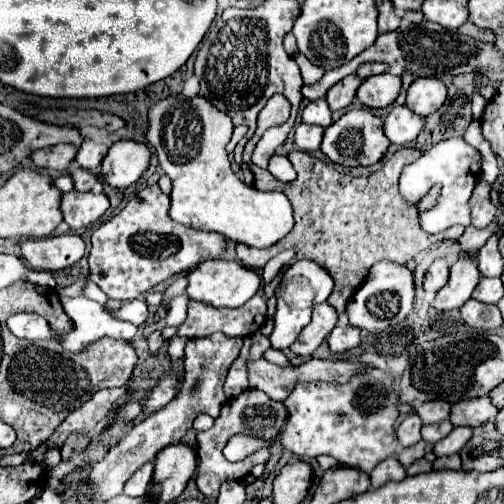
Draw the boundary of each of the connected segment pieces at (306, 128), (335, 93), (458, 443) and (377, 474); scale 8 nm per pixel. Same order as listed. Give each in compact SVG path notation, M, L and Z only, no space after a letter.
M299 124L295 130L295 144L303 152L317 152L323 140L323 128L311 124Z
M349 74L349 76L343 78L341 82L337 82L337 84L327 92L327 98L325 98L327 104L329 104L329 108L335 112L335 110L341 110L341 108L349 106L361 82L363 82L363 80L357 78L357 74Z
M455 428L447 438L443 438L441 442L437 442L433 446L433 454L439 456L451 456L457 454L471 438L471 428Z
M387 458L387 460L383 460L383 462L379 462L375 468L373 468L373 472L369 474L369 478L371 478L371 488L379 488L379 486L383 486L383 484L387 484L387 482L391 482L391 480L403 480L407 474L405 474L405 468L397 462L397 458Z

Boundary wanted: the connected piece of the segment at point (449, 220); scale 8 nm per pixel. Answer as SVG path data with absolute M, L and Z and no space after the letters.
M457 136L435 144L433 148L425 150L415 162L407 164L399 178L399 190L407 202L415 204L433 184L439 184L442 187L442 196L438 197L437 204L433 208L426 213L418 210L421 228L429 234L437 234L447 230L449 226L471 224L467 200L479 176L481 176L481 154L473 146L469 146L463 138Z

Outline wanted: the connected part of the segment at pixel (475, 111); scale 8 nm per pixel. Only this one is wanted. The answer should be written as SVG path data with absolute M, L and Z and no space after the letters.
M475 87L471 97L473 119L480 120L487 103L488 102L480 95L479 89Z

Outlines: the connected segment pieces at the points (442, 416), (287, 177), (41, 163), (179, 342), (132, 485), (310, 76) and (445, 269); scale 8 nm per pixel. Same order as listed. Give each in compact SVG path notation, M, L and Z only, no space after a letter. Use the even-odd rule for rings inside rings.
M431 400L431 402L421 404L415 412L423 420L423 424L439 424L449 418L449 410L451 406L445 400Z
M273 156L269 160L269 172L279 178L281 182L291 182L295 178L295 170L293 164L289 162L287 156Z
M57 144L51 148L43 148L31 154L31 160L37 168L47 168L47 170L55 170L55 172L65 172L69 168L69 164L73 162L77 154L77 148L71 144Z
M175 335L172 338L170 338L168 354L172 362L184 356L184 349L188 340L188 338L180 337L178 335Z
M145 464L145 468L139 468L127 482L125 482L125 490L123 494L127 496L133 496L133 498L139 498L139 496L145 496L147 490L149 490L149 480L153 476L153 464Z
M301 54L295 56L295 62L297 62L297 66L301 68L301 76L303 76L303 82L305 82L305 84L315 84L315 82L321 80L321 76L325 74L323 68L313 66L313 64L311 64L305 56L301 56Z
M439 258L429 266L425 280L423 280L423 286L429 292L437 292L447 284L447 278L449 278L449 264L445 258Z

